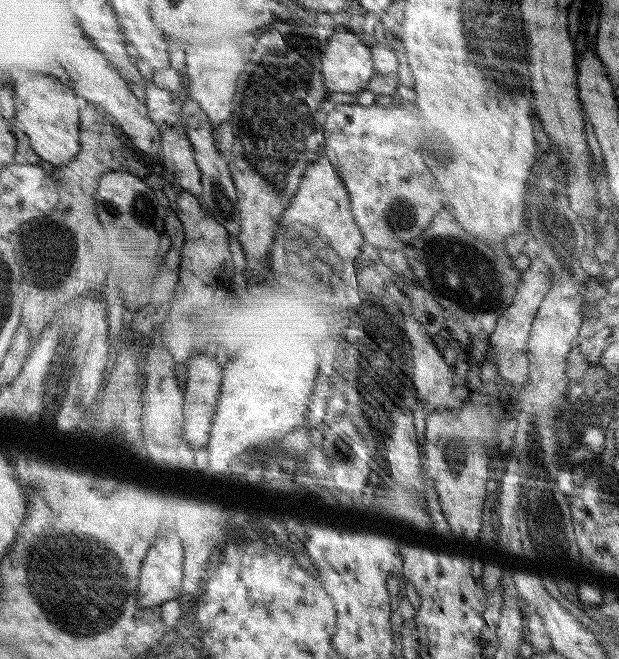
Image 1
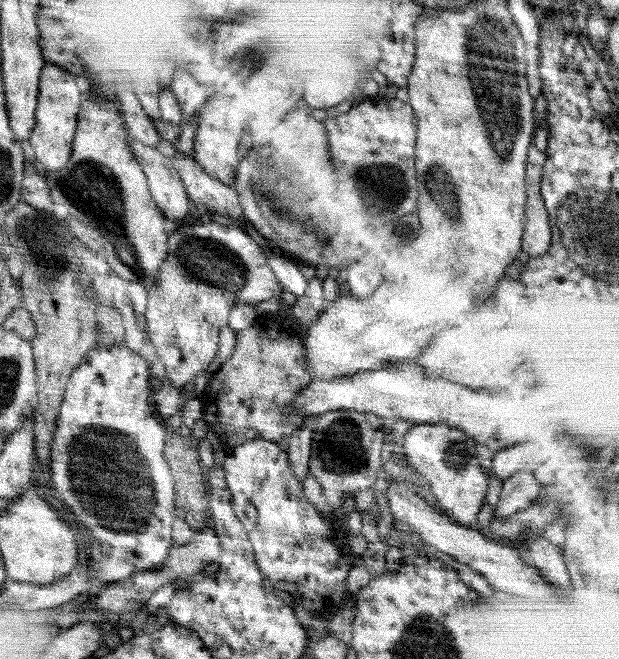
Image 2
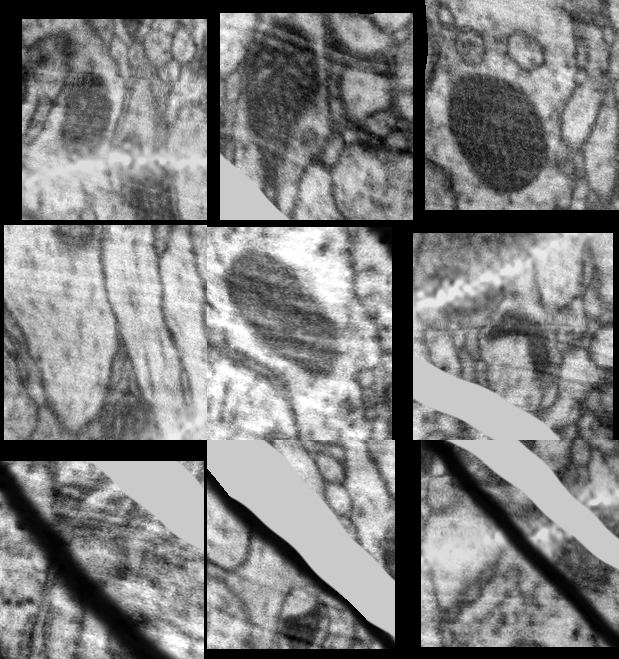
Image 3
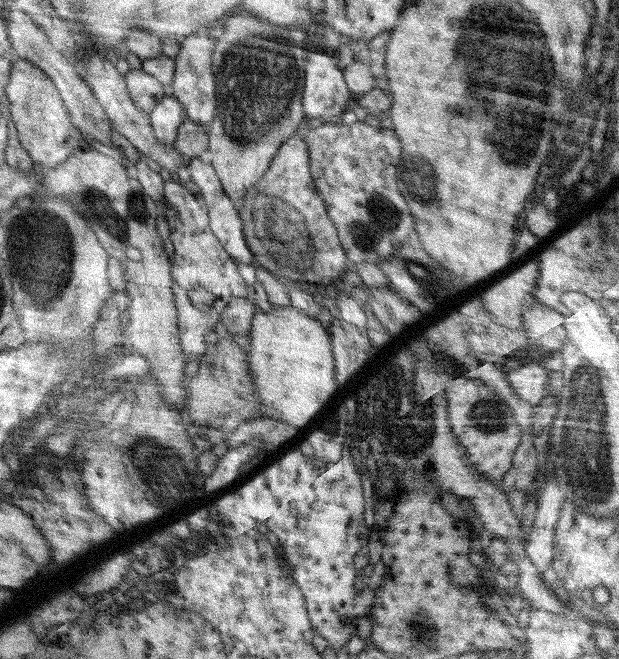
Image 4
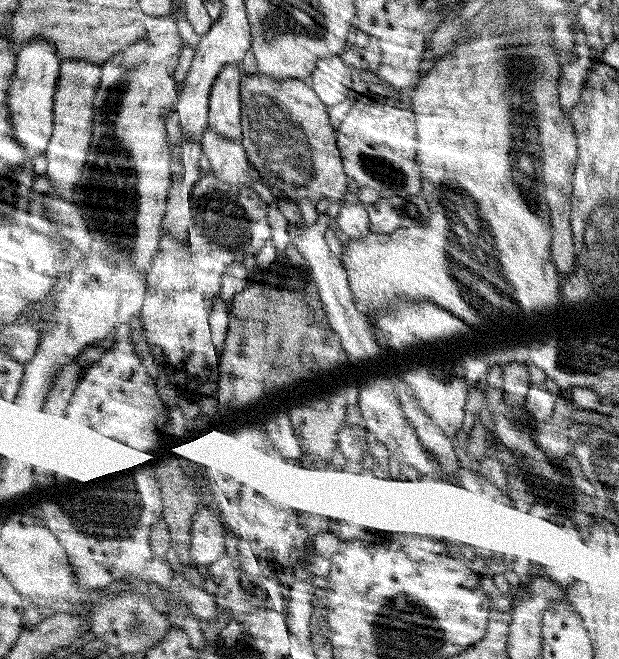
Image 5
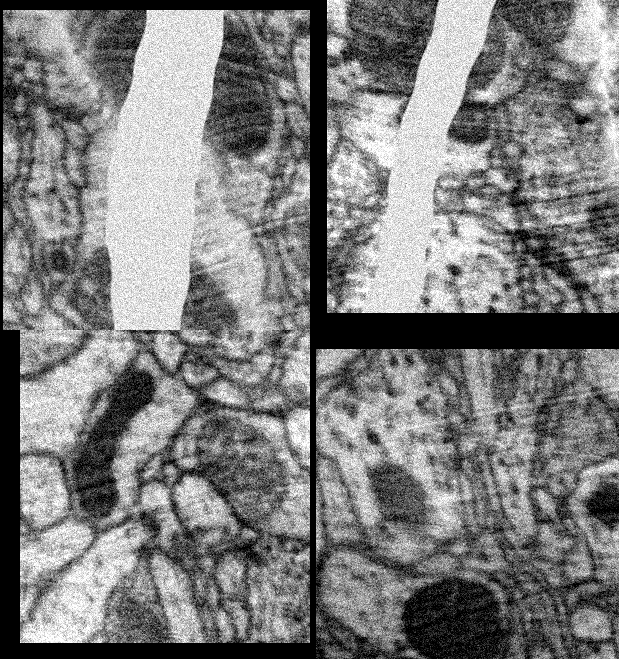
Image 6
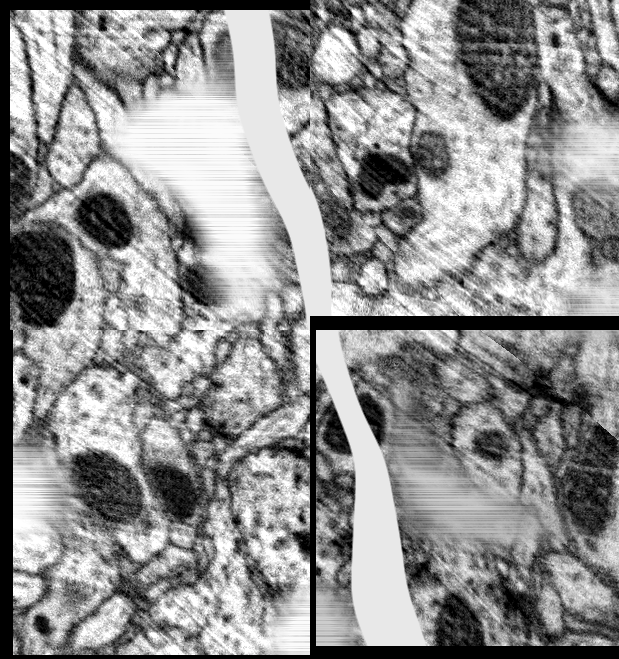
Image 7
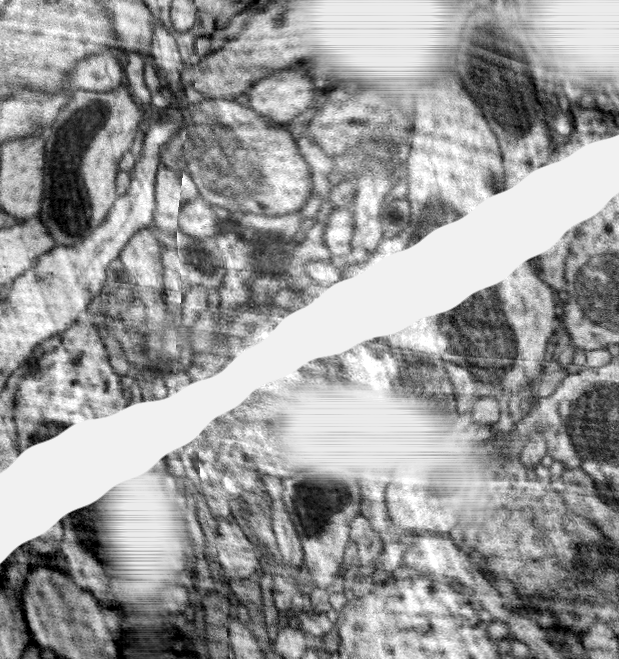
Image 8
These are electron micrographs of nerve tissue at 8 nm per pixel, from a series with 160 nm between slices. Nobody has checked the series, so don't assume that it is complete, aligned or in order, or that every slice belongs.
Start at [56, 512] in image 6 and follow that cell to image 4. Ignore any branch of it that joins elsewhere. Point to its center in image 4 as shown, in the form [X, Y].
[45, 128]

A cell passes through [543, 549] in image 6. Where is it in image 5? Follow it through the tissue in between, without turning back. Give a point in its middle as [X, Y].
[208, 539]

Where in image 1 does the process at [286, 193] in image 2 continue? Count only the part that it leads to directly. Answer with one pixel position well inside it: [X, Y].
[318, 250]

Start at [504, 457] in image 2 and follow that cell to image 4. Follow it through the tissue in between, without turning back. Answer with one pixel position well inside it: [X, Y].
[528, 380]

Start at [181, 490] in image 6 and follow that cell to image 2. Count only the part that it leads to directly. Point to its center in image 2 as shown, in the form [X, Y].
[220, 124]

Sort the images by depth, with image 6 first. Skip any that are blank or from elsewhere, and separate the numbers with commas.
6, 8, 5, 2, 7, 4, 1, 3

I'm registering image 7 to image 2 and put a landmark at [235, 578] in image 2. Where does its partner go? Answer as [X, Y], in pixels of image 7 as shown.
[227, 580]

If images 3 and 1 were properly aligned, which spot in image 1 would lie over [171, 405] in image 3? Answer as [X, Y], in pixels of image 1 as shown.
[594, 219]

